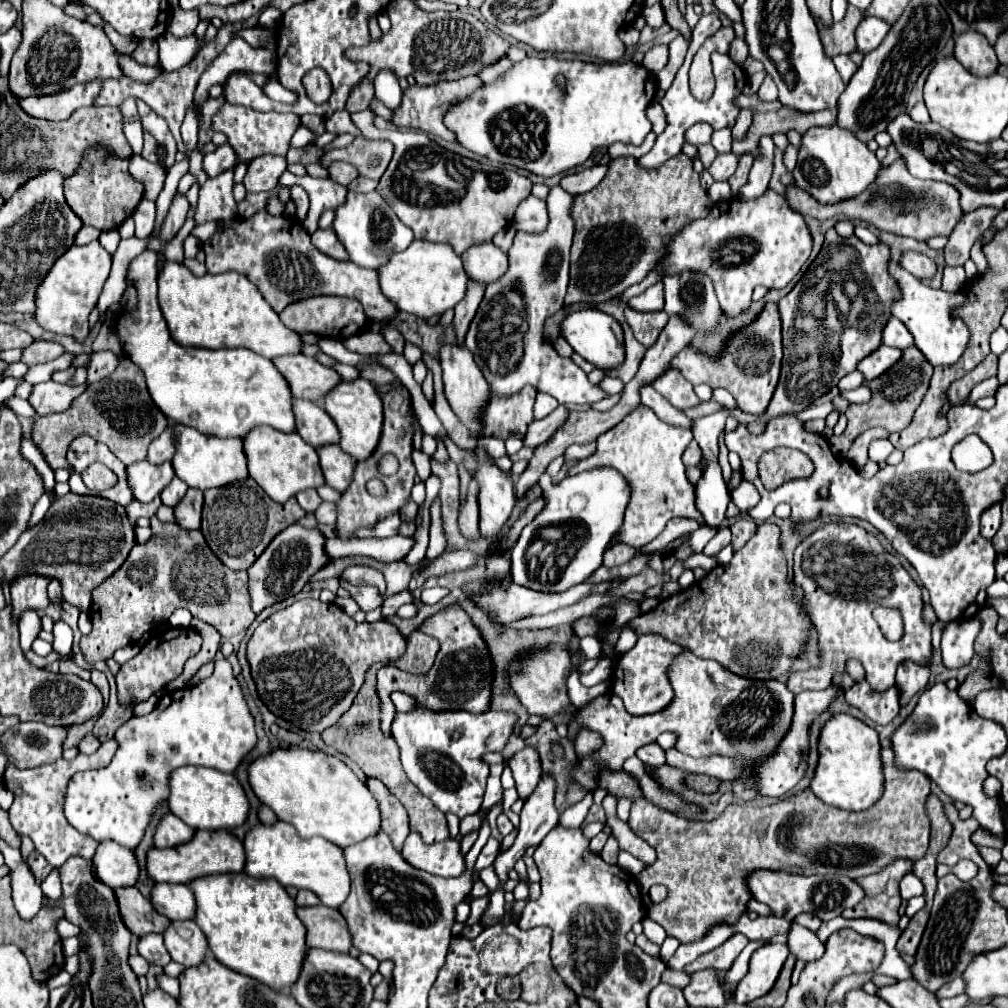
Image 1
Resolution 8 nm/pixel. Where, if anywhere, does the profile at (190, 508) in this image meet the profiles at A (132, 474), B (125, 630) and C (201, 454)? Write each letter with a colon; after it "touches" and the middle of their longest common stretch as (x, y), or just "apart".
A: apart
B: touches (184, 527)
C: touches (196, 488)

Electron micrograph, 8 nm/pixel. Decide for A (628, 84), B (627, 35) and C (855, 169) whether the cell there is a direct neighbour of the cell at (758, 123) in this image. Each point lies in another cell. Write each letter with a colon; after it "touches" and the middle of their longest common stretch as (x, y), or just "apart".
A: apart
B: apart
C: touches (818, 126)

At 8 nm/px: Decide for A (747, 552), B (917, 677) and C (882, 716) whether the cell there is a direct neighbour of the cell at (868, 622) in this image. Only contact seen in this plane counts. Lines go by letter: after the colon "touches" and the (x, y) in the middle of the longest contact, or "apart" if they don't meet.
A: touches (815, 631)
B: touches (905, 660)
C: touches (876, 688)

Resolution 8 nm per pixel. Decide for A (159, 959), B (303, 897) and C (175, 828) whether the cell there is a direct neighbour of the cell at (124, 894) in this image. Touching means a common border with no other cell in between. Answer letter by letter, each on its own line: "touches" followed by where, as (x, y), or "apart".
A: touches (151, 932)
B: apart
C: apart

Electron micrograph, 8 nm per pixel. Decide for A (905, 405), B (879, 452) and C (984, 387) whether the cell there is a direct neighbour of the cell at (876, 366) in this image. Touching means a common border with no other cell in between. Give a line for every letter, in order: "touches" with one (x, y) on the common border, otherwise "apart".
A: touches (892, 365)
B: apart
C: apart

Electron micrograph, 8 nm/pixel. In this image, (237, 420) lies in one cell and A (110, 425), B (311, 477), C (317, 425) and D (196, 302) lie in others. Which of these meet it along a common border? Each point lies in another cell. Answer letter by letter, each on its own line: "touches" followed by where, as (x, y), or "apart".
A: touches (141, 371)
B: touches (271, 427)
C: touches (293, 414)
D: touches (196, 346)

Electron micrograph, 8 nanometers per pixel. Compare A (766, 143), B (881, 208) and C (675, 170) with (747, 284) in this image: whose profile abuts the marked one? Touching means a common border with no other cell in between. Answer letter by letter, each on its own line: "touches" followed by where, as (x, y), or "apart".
A: touches (754, 197)
B: touches (791, 206)
C: touches (681, 230)

